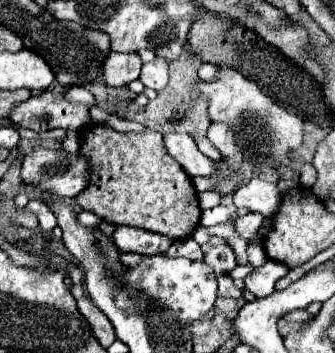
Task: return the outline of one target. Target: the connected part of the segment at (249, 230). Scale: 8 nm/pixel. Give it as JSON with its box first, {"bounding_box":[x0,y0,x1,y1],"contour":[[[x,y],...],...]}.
{"bounding_box":[234,212,264,240],"contour":[[[250,212],[250,214],[246,214],[246,216],[236,218],[236,220],[234,220],[234,228],[236,228],[236,232],[238,232],[244,240],[250,240],[252,236],[256,236],[258,228],[262,226],[262,220],[264,220],[262,214]]]}

